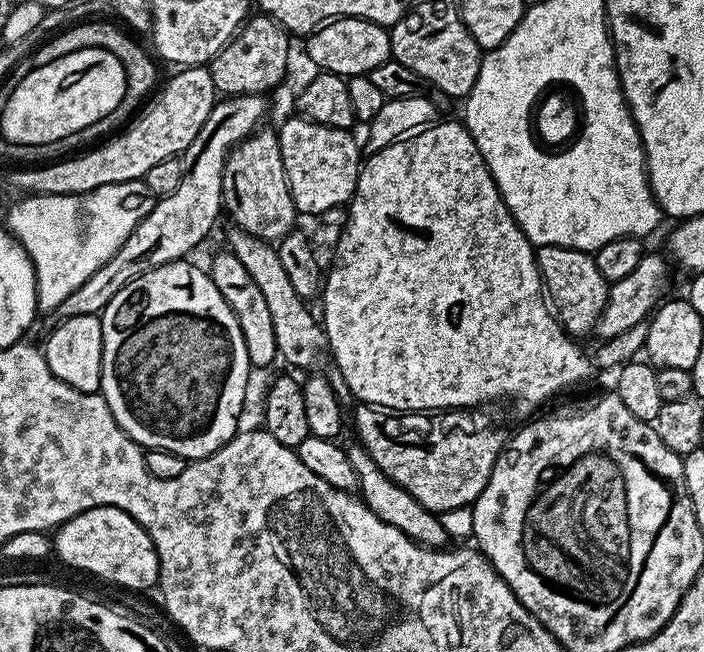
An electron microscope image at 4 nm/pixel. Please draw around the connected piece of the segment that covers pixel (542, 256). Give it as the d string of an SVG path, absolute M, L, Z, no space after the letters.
M539 246L536 248L536 264L540 267L540 279L550 307L565 332L573 338L581 338L587 332L595 333L598 318L608 301L610 287L598 271L595 255L562 246Z

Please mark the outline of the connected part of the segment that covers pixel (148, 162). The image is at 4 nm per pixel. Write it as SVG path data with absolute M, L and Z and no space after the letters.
M184 66L177 72L180 73L170 77L164 89L162 84L159 91L137 111L127 127L105 139L99 146L89 147L83 154L73 154L39 166L13 167L16 169L5 178L5 186L20 192L16 194L80 196L83 192L98 190L98 186L143 180L146 170L152 169L156 163L171 156L180 156L190 142L198 138L202 122L210 118L210 110L218 103L218 93L207 67Z

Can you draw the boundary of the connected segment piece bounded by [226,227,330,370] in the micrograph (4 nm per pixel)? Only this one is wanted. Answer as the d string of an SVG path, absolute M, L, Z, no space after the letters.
M233 227L228 236L227 251L233 252L246 266L250 278L258 285L258 291L264 295L266 307L270 309L270 319L274 321L274 342L281 361L293 364L296 368L312 368L308 370L324 370L329 367L328 335L324 333L323 323L308 309L309 305L299 294L295 293L290 277L279 260L275 247L267 240L259 240Z

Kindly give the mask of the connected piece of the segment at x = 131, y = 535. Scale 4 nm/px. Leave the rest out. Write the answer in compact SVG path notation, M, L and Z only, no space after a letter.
M91 508L61 524L54 532L54 552L70 567L113 580L124 590L155 589L160 582L160 559L150 534L117 508Z

